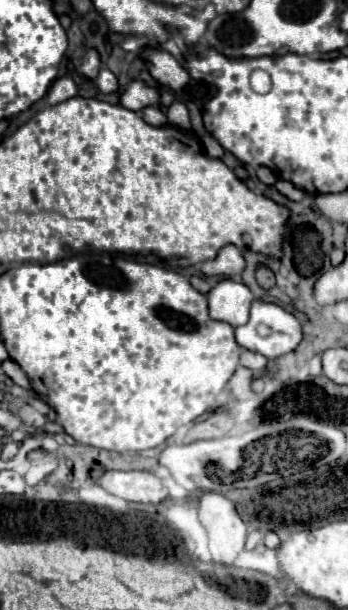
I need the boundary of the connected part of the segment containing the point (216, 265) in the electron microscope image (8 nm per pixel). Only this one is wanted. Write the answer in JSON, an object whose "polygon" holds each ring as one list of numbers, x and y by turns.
{"polygon":[[225,244,213,260,205,260,201,264,201,272,205,276,233,276,241,274,243,268,245,268,243,254,233,244]]}

